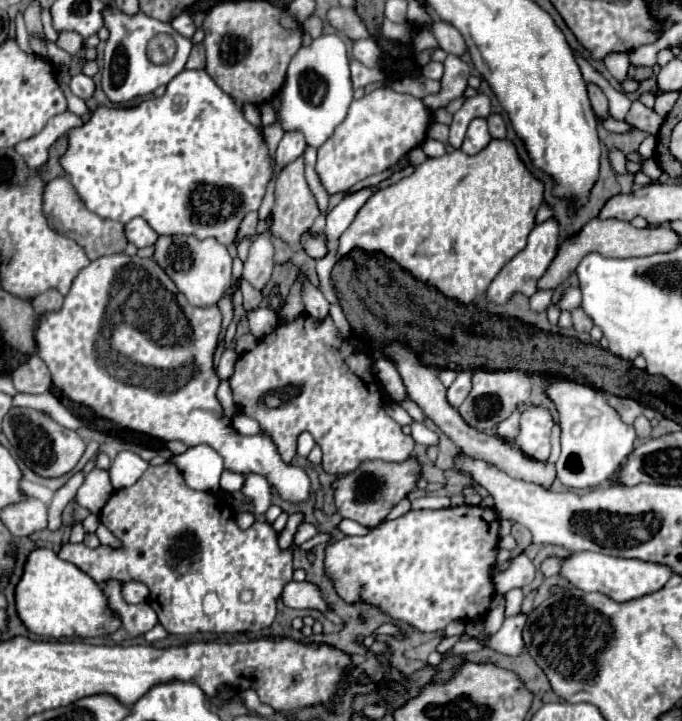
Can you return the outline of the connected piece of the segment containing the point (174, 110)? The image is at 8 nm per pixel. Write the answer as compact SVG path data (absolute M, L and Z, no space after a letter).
M182 70L174 80L168 82L164 96L146 100L136 108L128 108L128 110L126 108L98 108L98 110L94 110L90 120L84 122L84 126L68 132L68 152L62 158L62 168L66 170L72 186L76 188L76 192L80 194L80 198L84 200L88 210L92 210L94 214L98 214L102 218L110 218L110 220L118 220L118 222L126 224L132 218L142 216L160 236L176 236L176 234L192 236L194 234L198 240L212 236L222 244L228 244L234 240L242 218L250 210L258 210L258 206L264 198L266 186L274 174L274 166L270 162L268 146L266 146L262 134L250 122L246 122L244 114L238 110L234 100L230 96L226 96L226 92L222 92L214 84L214 80L206 74L206 70Z

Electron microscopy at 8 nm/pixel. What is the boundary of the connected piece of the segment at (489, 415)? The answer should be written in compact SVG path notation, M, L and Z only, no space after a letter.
M476 370L472 374L472 390L470 390L468 398L462 402L462 406L458 408L458 412L472 428L492 436L496 432L498 424L504 418L508 418L514 408L518 408L520 404L526 404L530 400L530 388L532 388L532 380L524 372L518 372L518 370L496 370L496 372Z

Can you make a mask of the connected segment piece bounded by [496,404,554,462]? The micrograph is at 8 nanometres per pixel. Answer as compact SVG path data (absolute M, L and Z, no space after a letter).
M526 404L524 410L522 410L522 414L520 414L520 432L518 432L518 436L514 440L506 440L502 436L496 436L496 438L500 438L502 442L506 442L508 446L512 446L512 448L528 454L534 460L546 462L548 456L550 456L550 430L552 430L552 426L554 426L554 418L552 418L552 414L550 414L548 408L536 406L536 404Z

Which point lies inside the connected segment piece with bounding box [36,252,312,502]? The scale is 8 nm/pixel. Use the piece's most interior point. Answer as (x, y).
(128, 378)

